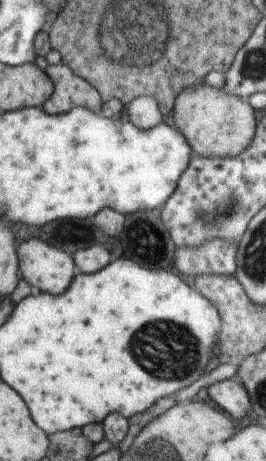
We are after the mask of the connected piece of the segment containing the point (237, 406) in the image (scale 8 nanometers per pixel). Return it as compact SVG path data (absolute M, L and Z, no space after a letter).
M235 376L225 379L219 383L214 383L207 389L212 403L219 405L225 413L229 413L233 419L245 417L243 409L249 409L249 393L245 391L245 385L241 385L241 379Z

